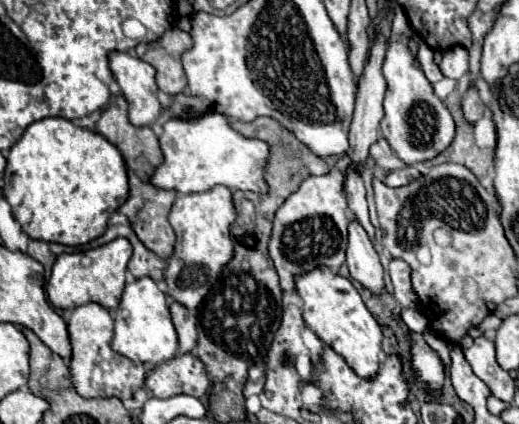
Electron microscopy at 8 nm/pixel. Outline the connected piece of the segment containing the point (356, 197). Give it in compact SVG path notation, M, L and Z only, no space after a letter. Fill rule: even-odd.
M355 165L349 167L347 181L345 181L345 193L347 193L347 207L359 221L359 225L367 231L369 239L375 241L375 229L369 221L369 211L367 211L367 199L365 199L365 187L363 179L359 173L355 173Z

